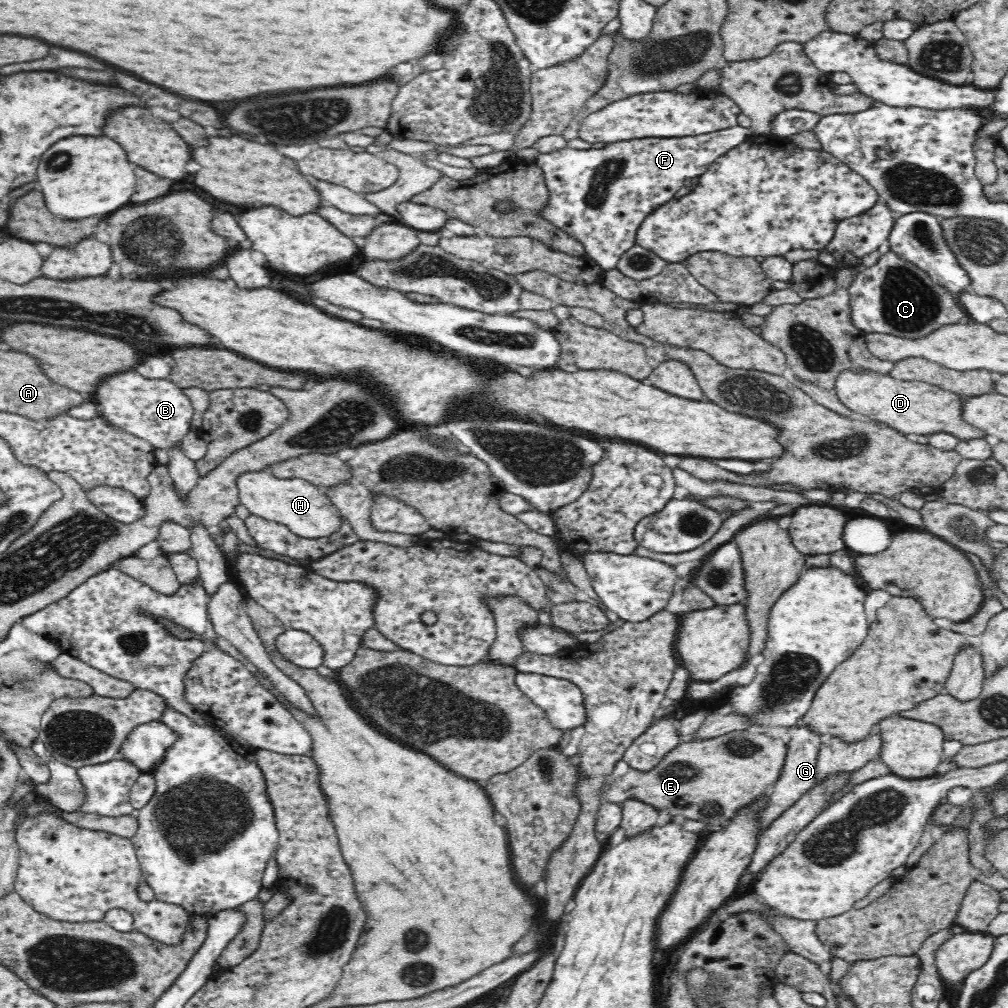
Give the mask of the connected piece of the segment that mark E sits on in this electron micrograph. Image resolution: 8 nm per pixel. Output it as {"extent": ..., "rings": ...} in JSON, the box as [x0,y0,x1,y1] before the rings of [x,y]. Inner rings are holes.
{"extent":[603,729,787,830],"rings":[[[748,729],[735,730],[711,739],[692,739],[676,745],[670,754],[649,771],[631,769],[623,776],[615,778],[603,798],[614,804],[621,804],[628,798],[645,802],[656,810],[668,810],[671,818],[680,816],[686,820],[700,820],[714,830],[720,830],[740,809],[752,801],[767,796],[780,776],[787,744],[779,738],[772,738],[764,733],[750,733]]]}

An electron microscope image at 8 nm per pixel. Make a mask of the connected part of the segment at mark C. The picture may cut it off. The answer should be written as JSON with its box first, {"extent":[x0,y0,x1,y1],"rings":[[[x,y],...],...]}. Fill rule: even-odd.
{"extent":[848,249,968,338],"rings":[[[890,249],[886,254],[881,254],[878,262],[861,271],[848,288],[850,293],[850,310],[852,322],[856,328],[865,333],[893,334],[902,338],[922,338],[933,330],[944,325],[962,322],[968,315],[944,286],[937,285],[932,278],[908,260],[901,259]]]}

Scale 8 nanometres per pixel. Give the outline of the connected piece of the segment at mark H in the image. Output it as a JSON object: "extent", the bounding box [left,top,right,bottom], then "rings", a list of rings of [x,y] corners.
{"extent":[236,470,344,538],"rings":[[[269,470],[239,474],[236,478],[239,504],[259,516],[287,526],[302,538],[322,538],[336,532],[344,520],[320,487],[302,478],[278,478]]]}

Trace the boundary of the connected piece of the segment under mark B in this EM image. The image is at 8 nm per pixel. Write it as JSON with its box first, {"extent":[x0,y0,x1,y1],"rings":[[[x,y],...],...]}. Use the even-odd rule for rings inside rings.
{"extent":[90,369,194,450],"rings":[[[135,369],[108,375],[90,399],[97,405],[102,419],[162,450],[181,446],[194,416],[190,397],[172,380],[146,378]]]}

